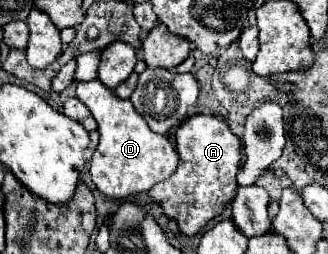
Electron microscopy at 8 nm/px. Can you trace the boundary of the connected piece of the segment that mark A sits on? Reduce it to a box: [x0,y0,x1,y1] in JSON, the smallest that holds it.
[148,113,242,237]

